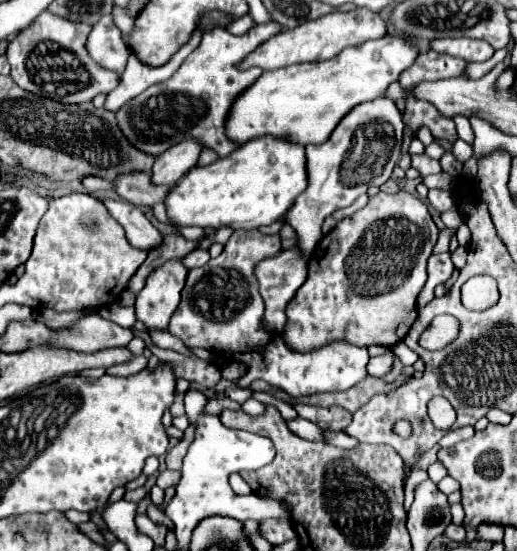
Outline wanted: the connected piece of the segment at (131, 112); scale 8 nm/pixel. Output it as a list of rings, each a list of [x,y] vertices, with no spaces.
[[[275,21],[253,25],[243,35],[233,35],[223,27],[205,31],[199,47],[183,61],[183,65],[171,79],[149,87],[145,93],[117,111],[121,131],[137,149],[149,155],[161,155],[165,149],[183,141],[185,137],[201,139],[203,145],[215,149],[219,157],[229,155],[239,147],[239,143],[233,143],[225,135],[225,119],[229,117],[231,105],[237,101],[237,97],[245,89],[249,89],[251,83],[255,83],[263,73],[259,67],[241,71],[237,69],[237,63],[241,63],[251,51],[255,51],[257,45],[265,43],[281,31],[283,27]]]

